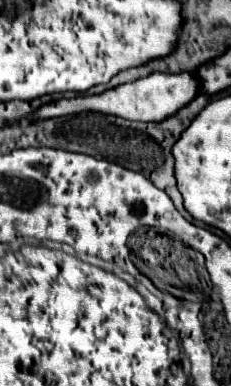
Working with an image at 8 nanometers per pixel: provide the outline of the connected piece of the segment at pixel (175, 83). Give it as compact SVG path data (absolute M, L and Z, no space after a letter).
M155 72L147 78L135 80L131 84L117 86L113 90L107 90L97 96L83 96L83 98L69 98L69 100L55 100L49 104L43 104L33 112L29 120L45 120L45 118L55 118L55 116L67 116L83 110L93 110L93 112L109 112L113 116L121 116L125 120L139 120L139 122L159 122L169 118L173 112L177 112L181 106L189 104L197 96L197 84L193 84L193 74L183 72L181 76L173 74L163 74Z

